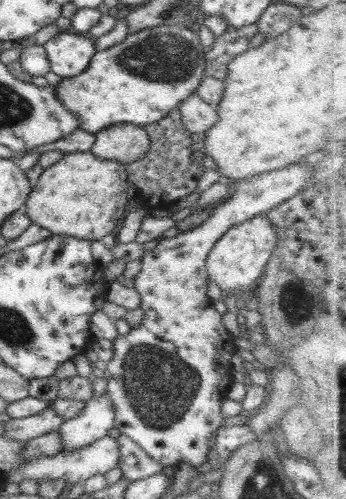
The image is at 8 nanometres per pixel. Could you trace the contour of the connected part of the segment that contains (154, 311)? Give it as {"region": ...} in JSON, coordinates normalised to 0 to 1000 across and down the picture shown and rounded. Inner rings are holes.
{"region":[[[864,323],[806,341],[685,363],[671,387],[607,417],[604,439],[581,453],[523,463],[494,477],[468,477],[442,501],[416,505],[408,543],[387,557],[387,579],[402,587],[416,635],[367,671],[341,671],[327,683],[327,715],[306,725],[309,790],[329,818],[329,858],[393,886],[471,936],[520,928],[569,938],[592,930],[604,922],[601,880],[650,842],[639,830],[639,808],[673,766],[676,737],[662,721],[685,693],[676,689],[679,675],[645,651],[642,631],[598,593],[595,565],[604,557],[595,521],[604,505],[639,471],[673,453],[769,427],[853,393],[882,377],[899,351],[902,333]]]}

